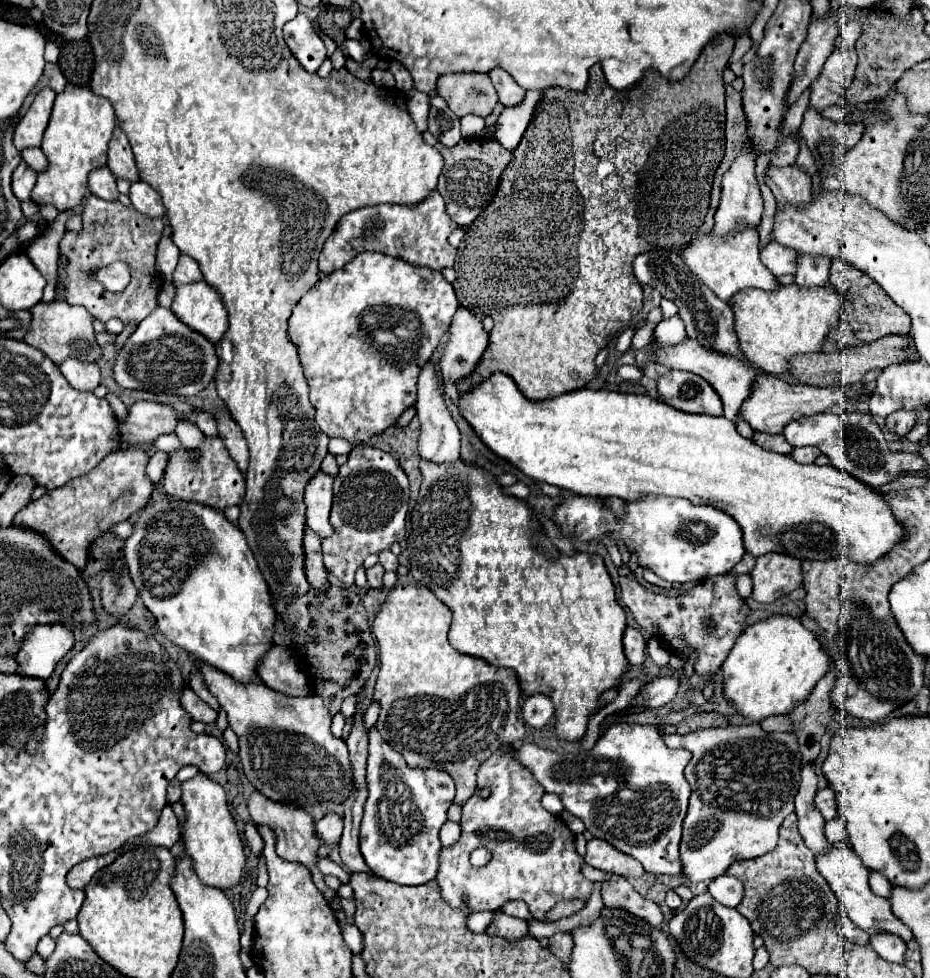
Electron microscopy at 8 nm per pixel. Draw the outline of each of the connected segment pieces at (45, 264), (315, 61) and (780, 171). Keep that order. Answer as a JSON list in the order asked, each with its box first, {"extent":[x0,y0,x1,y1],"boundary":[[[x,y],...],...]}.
[{"extent":[27,214,67,300],"boundary":[[[57,214],[57,218],[51,224],[47,224],[35,240],[27,244],[29,260],[47,280],[43,300],[55,298],[57,268],[59,268],[59,240],[63,238],[63,232],[65,232],[65,220],[67,218],[63,218],[63,214]]]},{"extent":[283,14,325,72],"boundary":[[[297,14],[291,22],[285,24],[283,28],[285,42],[299,60],[299,64],[307,72],[317,72],[321,62],[325,60],[325,44],[319,38],[319,34],[313,30],[311,22],[307,20],[305,14]]]},{"extent":[765,164,811,206],"boundary":[[[791,164],[791,168],[767,166],[765,184],[775,194],[779,206],[785,204],[805,206],[811,202],[811,176],[799,164]]]}]

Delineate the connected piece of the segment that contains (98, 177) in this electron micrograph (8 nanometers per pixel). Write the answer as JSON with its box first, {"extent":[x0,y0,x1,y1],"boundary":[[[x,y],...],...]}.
{"extent":[89,166,119,200],"boundary":[[[107,166],[95,168],[89,174],[89,184],[91,184],[91,192],[103,200],[117,200],[119,192],[117,192],[117,184],[115,184],[115,176]]]}

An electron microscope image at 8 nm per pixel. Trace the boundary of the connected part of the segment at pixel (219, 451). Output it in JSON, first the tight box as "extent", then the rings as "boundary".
{"extent":[165,436,245,510],"boundary":[[[207,436],[199,448],[189,454],[189,448],[181,448],[169,454],[169,464],[165,468],[165,492],[177,500],[191,500],[207,504],[211,508],[223,510],[233,504],[241,504],[245,496],[245,476],[239,472],[235,460],[227,452],[219,436]]]}

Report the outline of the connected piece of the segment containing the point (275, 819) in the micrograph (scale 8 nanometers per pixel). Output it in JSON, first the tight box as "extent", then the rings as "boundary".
{"extent":[247,792,363,954],"boundary":[[[255,792],[255,796],[249,796],[247,800],[247,808],[249,808],[249,814],[253,818],[255,824],[267,824],[275,830],[277,834],[277,854],[283,858],[283,860],[295,860],[303,866],[309,868],[312,879],[318,890],[323,894],[324,898],[331,904],[331,908],[335,910],[341,926],[343,926],[343,940],[349,944],[349,948],[353,954],[361,954],[363,950],[363,936],[361,932],[357,932],[357,926],[345,922],[345,914],[339,906],[339,902],[335,900],[336,892],[324,883],[324,876],[317,867],[317,856],[319,856],[319,848],[321,848],[321,838],[317,836],[317,830],[315,830],[315,822],[311,818],[311,814],[307,814],[305,810],[295,810],[295,808],[289,808],[289,806],[283,806],[279,802],[273,802],[269,800],[267,796],[261,796]]]}

